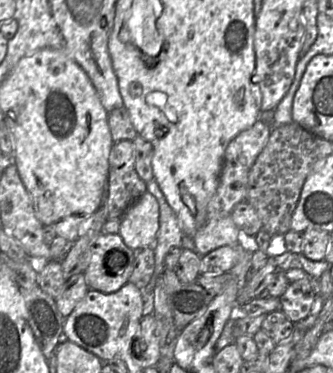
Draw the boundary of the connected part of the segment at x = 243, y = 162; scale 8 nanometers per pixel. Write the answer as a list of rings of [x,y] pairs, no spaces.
[[[258,119],[254,125],[239,133],[228,144],[224,161],[219,177],[219,185],[215,195],[212,197],[207,208],[206,222],[198,229],[193,236],[193,241],[200,256],[205,256],[210,252],[223,247],[241,244],[244,235],[236,226],[232,219],[234,207],[243,201],[246,201],[248,193],[249,172],[254,165],[258,155],[266,146],[272,126],[267,122]]]

